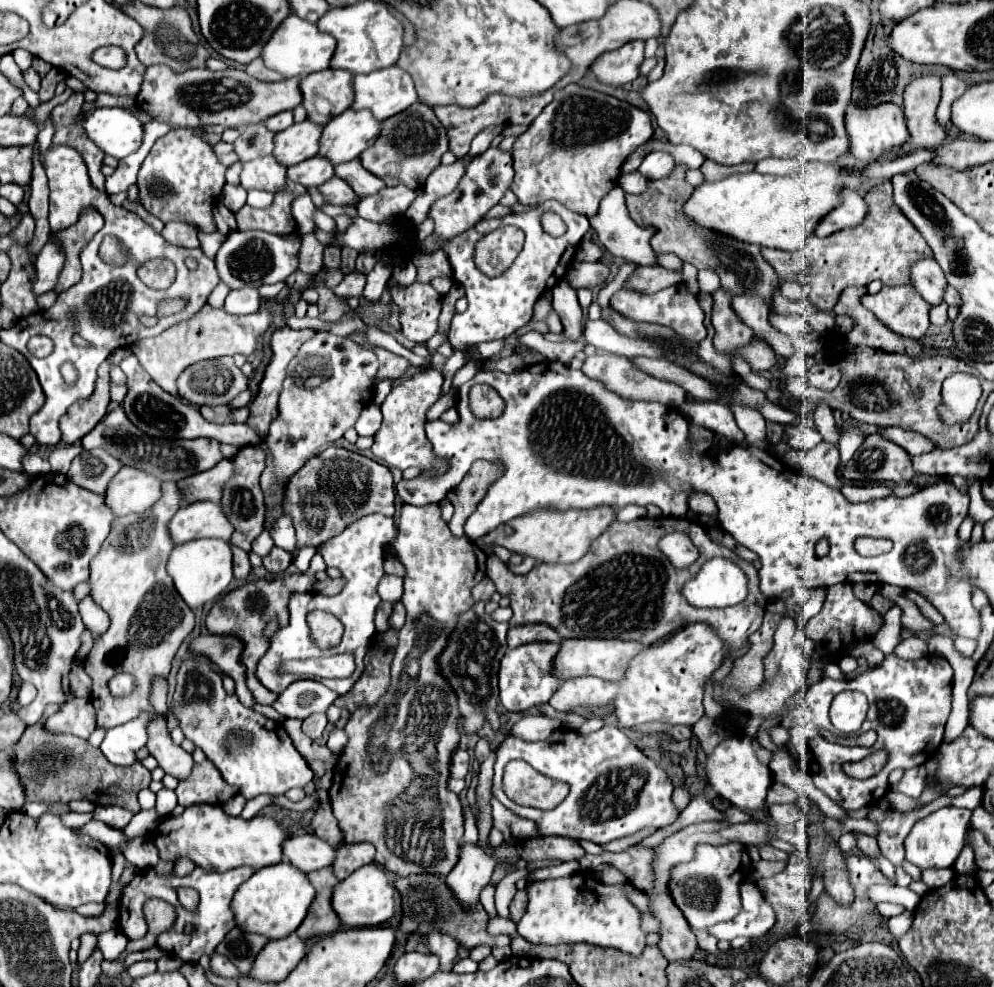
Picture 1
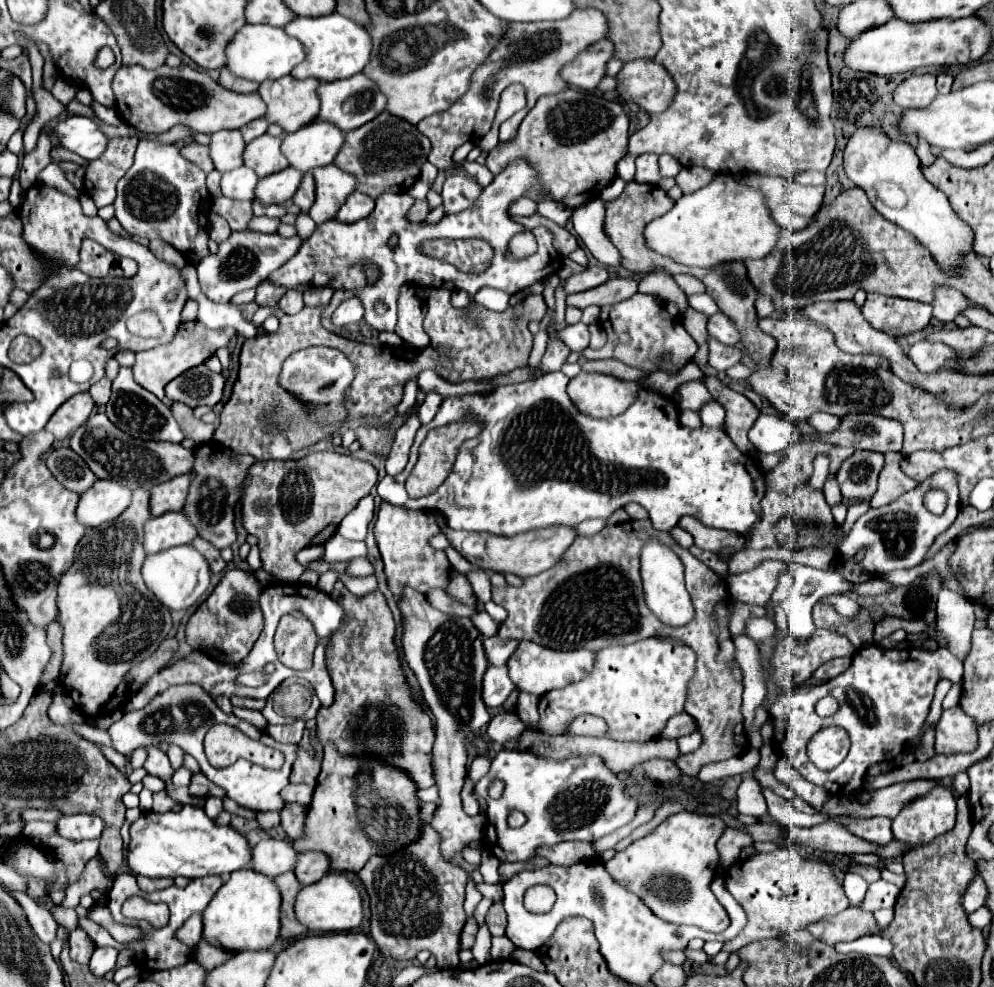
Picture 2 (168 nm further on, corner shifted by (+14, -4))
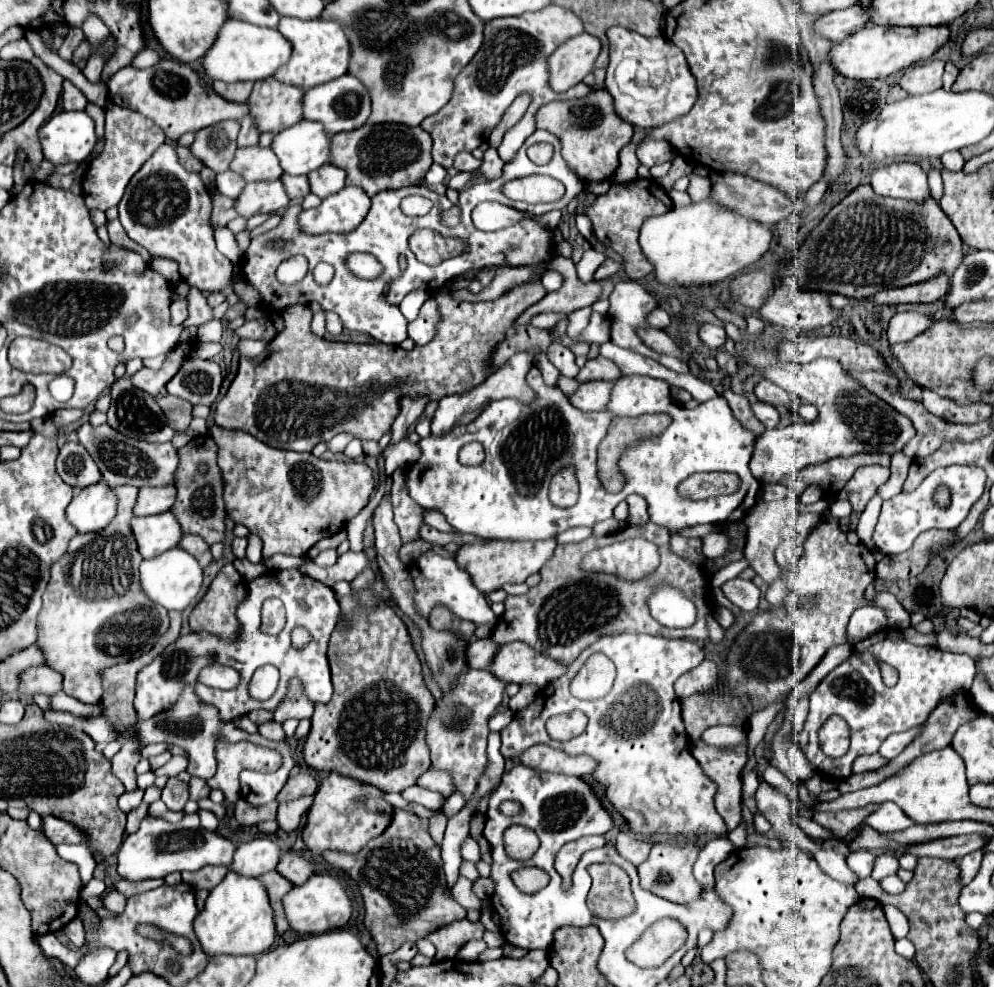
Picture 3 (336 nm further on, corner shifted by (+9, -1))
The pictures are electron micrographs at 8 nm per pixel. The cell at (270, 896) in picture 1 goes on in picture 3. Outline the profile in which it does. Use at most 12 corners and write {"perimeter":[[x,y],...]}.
{"perimeter":[[233,870],[193,928],[207,956],[275,942],[265,884]]}

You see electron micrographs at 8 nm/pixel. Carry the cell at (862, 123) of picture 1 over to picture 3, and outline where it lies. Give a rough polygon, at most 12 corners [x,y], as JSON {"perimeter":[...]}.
{"perimeter":[[915,162],[871,172],[879,196],[923,206],[933,198],[927,172]]}

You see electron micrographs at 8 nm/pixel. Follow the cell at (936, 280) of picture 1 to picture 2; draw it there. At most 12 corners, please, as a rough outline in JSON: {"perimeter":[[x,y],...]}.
{"perimeter":[[938,287],[934,317],[952,323],[964,309],[978,307],[956,289]]}

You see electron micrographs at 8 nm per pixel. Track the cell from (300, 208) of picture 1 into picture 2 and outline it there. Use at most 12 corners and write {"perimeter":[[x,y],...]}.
{"perimeter":[[248,167],[222,175],[222,193],[254,199],[258,177]]}

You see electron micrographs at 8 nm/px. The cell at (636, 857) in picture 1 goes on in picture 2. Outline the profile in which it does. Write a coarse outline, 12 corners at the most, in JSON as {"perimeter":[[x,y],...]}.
{"perimeter":[[674,813],[606,863],[658,917],[720,933],[714,815]]}

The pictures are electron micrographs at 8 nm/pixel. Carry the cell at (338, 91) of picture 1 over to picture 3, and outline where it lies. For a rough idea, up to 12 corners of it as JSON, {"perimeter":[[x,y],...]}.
{"perimeter":[[275,78],[249,96],[261,132],[303,118],[305,90]]}

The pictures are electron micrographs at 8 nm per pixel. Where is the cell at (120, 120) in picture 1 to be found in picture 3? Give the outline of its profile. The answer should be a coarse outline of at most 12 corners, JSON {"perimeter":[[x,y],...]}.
{"perimeter":[[87,112],[53,114],[39,130],[55,166],[83,162],[97,144]]}

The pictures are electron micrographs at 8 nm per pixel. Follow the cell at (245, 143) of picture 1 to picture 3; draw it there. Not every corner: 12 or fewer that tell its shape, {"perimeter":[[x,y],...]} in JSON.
{"perimeter":[[239,122],[197,132],[191,152],[225,172],[237,150]]}

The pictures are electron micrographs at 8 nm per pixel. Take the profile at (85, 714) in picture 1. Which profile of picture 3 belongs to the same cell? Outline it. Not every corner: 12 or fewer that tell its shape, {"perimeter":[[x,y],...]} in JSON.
{"perimeter":[[49,666],[25,670],[19,692],[57,694],[61,674]]}

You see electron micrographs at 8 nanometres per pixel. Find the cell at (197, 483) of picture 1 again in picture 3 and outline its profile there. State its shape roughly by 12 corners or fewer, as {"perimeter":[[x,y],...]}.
{"perimeter":[[173,484],[141,488],[135,516],[167,512],[175,502]]}

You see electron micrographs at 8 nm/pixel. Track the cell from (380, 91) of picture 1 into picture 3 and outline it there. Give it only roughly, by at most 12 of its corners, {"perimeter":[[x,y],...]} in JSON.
{"perimeter":[[345,74],[305,92],[305,120],[329,134],[363,126],[365,84]]}

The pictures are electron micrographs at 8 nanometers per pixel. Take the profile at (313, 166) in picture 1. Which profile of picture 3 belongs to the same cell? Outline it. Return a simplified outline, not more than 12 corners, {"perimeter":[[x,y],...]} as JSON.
{"perimeter":[[281,180],[249,182],[237,212],[251,218],[289,202]]}

